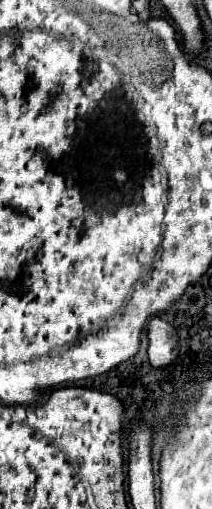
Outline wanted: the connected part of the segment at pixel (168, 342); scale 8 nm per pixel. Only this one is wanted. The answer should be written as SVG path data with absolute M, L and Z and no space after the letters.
M152 316L148 320L148 358L154 368L174 362L172 350L176 342L178 342L176 330L168 322L160 320L158 316Z

